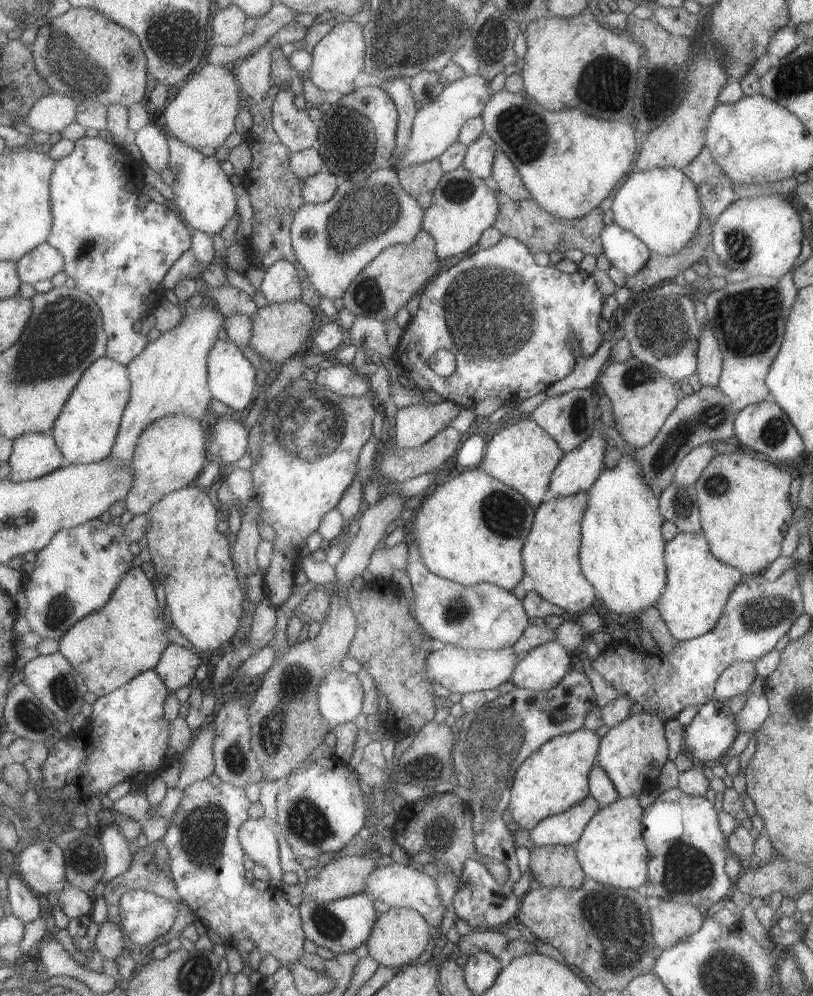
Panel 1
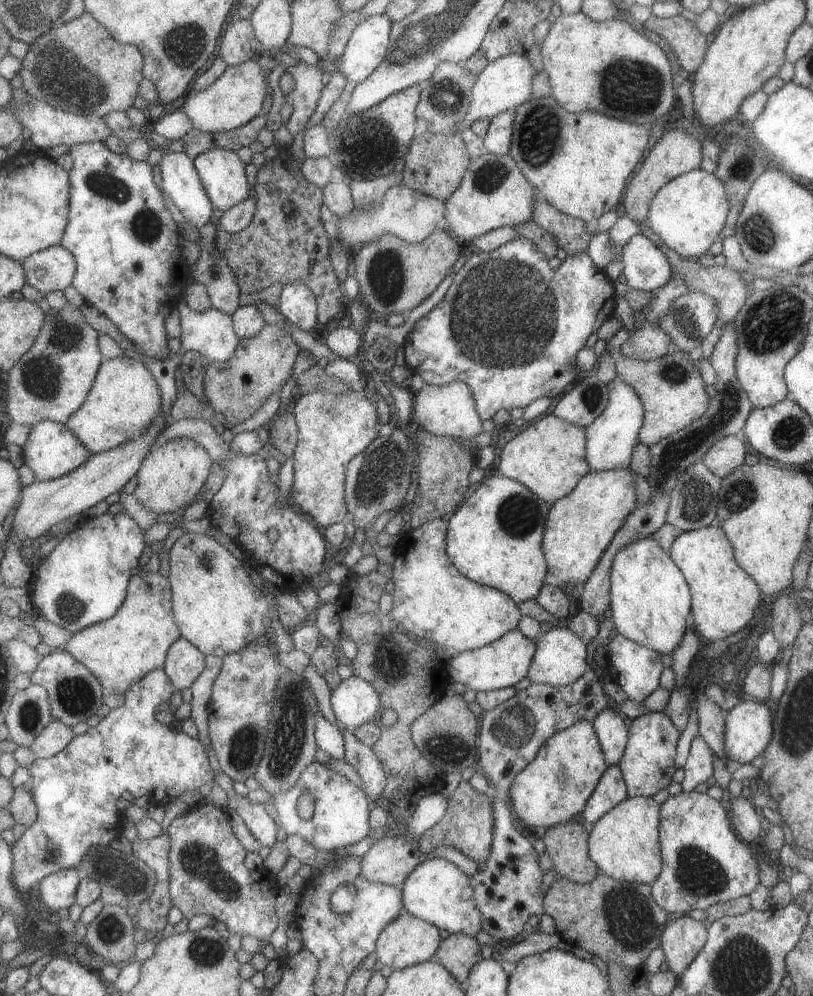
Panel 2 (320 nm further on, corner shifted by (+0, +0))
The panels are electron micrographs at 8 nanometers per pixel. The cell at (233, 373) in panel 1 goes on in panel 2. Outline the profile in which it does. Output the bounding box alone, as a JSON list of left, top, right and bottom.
[177,298,241,363]

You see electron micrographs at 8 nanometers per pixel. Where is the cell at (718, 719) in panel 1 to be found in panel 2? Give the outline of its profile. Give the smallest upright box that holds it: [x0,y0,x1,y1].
[724,698,773,764]

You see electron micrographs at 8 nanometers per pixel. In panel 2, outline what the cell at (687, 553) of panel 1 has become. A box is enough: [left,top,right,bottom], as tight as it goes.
[667,523,761,645]

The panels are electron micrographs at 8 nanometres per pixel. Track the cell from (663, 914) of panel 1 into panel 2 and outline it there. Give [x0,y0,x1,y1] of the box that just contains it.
[660,916,707,976]

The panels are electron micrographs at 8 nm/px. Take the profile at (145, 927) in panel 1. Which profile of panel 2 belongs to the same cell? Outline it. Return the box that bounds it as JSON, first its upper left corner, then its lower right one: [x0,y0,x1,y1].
[166,803,279,940]

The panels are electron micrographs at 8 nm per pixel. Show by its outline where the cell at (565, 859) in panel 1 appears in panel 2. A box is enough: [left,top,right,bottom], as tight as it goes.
[542,820,599,884]

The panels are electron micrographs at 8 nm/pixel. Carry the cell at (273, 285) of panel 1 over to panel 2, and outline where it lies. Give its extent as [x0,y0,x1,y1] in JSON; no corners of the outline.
[279,283,319,335]

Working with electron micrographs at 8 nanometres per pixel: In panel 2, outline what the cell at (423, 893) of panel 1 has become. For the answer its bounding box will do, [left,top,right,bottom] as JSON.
[401,857,481,937]

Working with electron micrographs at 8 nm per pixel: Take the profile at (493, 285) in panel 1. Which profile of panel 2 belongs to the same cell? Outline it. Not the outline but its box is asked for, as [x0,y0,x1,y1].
[402,236,616,421]

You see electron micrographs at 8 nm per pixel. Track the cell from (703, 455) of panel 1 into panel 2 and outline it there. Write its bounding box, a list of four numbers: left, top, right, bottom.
[702,435,745,479]

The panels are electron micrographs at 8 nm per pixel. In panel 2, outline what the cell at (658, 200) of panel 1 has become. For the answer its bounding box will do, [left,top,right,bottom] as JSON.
[645,168,728,260]

